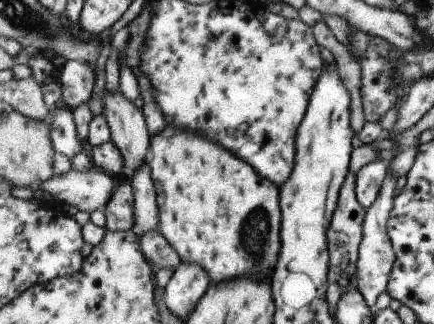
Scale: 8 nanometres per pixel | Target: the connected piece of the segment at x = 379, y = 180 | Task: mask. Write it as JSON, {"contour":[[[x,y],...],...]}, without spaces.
{"contour":[[[369,163],[364,166],[356,175],[356,195],[359,202],[366,208],[371,208],[380,196],[381,187],[387,178],[388,163]]]}

